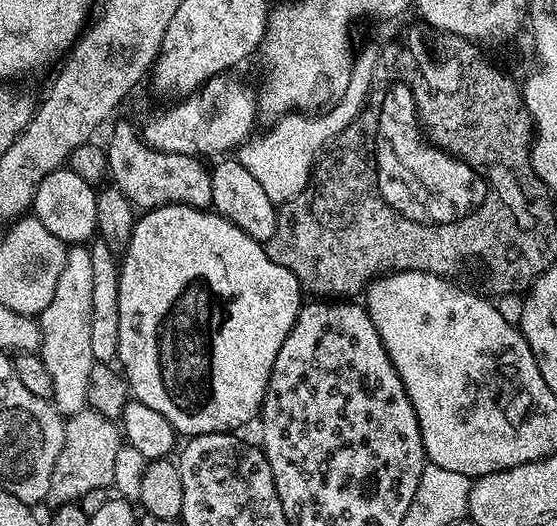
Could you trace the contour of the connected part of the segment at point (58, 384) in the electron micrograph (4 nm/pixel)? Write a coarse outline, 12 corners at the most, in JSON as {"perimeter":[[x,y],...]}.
{"perimeter":[[70,246],[38,314],[50,400],[88,408],[93,255]]}

